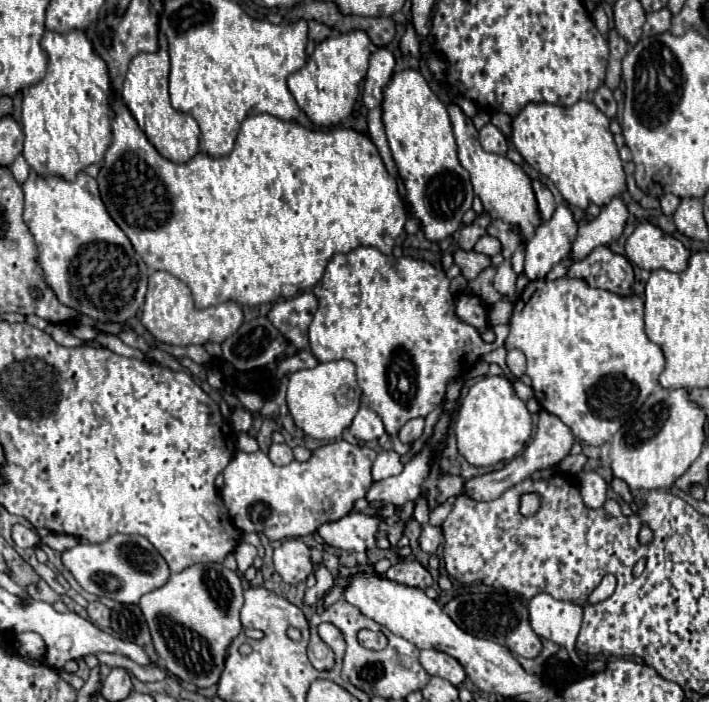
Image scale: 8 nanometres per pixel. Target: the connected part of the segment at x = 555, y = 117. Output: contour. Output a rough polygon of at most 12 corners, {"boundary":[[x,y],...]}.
{"boundary":[[531,102],[513,146],[567,204],[625,190],[609,118],[593,102]]}

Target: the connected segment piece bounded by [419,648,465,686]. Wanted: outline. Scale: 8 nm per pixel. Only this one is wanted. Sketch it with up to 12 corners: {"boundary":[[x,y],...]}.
{"boundary":[[421,650],[421,666],[453,686],[465,680],[463,666],[449,654]]}

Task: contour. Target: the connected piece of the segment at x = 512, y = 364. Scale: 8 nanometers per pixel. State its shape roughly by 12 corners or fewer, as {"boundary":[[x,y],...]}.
{"boundary":[[507,352],[507,366],[517,378],[525,374],[525,354]]}

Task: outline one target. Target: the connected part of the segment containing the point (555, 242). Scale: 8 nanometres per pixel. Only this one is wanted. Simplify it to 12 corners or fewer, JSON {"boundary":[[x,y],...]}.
{"boundary":[[557,206],[525,244],[525,276],[541,280],[577,238],[571,208]]}

